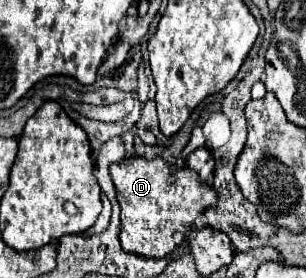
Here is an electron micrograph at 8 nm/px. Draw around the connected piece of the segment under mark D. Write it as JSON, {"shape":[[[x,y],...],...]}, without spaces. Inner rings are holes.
{"shape":[[[123,158],[109,166],[117,200],[121,206],[121,248],[145,258],[167,258],[175,252],[185,236],[185,230],[217,202],[217,192],[201,182],[189,168],[173,168],[163,158]]]}

